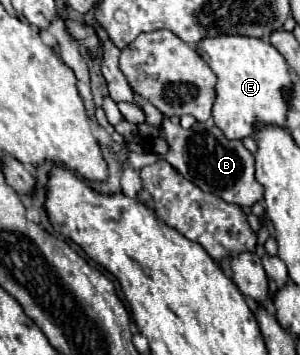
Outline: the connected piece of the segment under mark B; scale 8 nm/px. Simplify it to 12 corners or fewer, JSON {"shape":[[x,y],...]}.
{"shape":[[163,119],[165,159],[201,191],[251,207],[255,159],[213,119]]}

